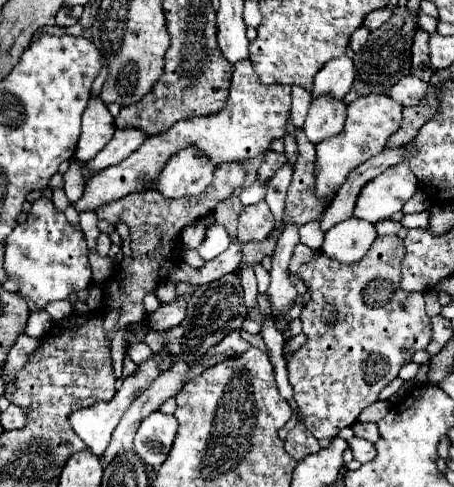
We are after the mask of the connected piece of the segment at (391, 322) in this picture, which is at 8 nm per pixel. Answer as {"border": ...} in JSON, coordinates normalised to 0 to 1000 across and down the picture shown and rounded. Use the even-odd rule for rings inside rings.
{"border":[[[848,483],[826,491],[813,520],[791,540],[760,544],[703,520],[689,536],[659,548],[659,565],[685,593],[685,614],[659,647],[676,700],[632,745],[632,766],[667,864],[698,901],[733,901],[756,877],[778,873],[791,848],[830,823],[835,803],[879,770],[879,758],[910,733],[910,725],[945,708],[954,676],[936,643],[932,606],[896,602],[879,589],[888,528],[888,495],[874,483]]]}

